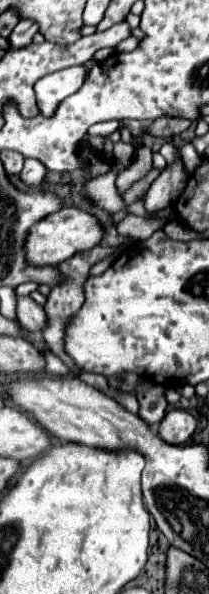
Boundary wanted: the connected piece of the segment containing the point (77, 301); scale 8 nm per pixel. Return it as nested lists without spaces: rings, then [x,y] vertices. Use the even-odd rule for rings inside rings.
[[[96,246],[92,247],[92,249],[86,249],[86,251],[80,251],[80,253],[76,253],[76,255],[72,255],[72,259],[66,259],[64,263],[60,263],[58,265],[58,271],[60,271],[60,283],[58,285],[54,285],[52,287],[52,291],[50,291],[50,295],[48,295],[48,301],[46,301],[46,305],[44,305],[44,311],[46,311],[46,315],[48,315],[48,325],[46,325],[46,329],[44,329],[44,341],[46,341],[46,345],[48,345],[48,349],[50,351],[54,351],[54,355],[58,355],[70,369],[74,369],[76,371],[76,367],[70,363],[70,359],[64,355],[64,329],[66,329],[66,323],[68,323],[68,319],[82,307],[82,303],[84,303],[84,295],[82,295],[82,287],[84,287],[84,283],[86,283],[86,279],[88,279],[88,273],[90,273],[90,267],[96,263],[96,261],[100,261],[100,259],[104,259],[106,255],[116,255],[124,250],[124,247],[121,246],[119,248],[109,248]]]

